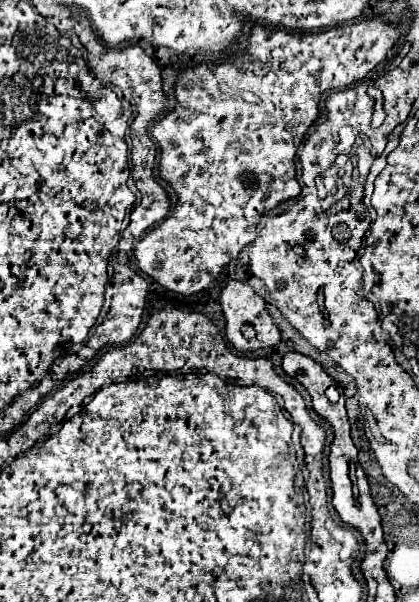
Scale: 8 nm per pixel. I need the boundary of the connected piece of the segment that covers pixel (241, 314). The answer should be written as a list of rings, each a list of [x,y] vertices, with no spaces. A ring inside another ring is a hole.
[[[230,281],[224,289],[222,289],[222,295],[220,295],[220,305],[222,305],[222,311],[224,311],[224,317],[226,317],[226,337],[228,341],[242,353],[248,353],[248,351],[256,351],[256,349],[266,349],[266,347],[276,347],[280,343],[280,331],[278,327],[274,325],[272,317],[268,315],[266,311],[266,303],[262,297],[258,297],[250,285],[242,283],[242,281]],[[244,323],[250,323],[252,329],[256,331],[254,337],[246,337],[244,331],[242,331],[242,325]]]

